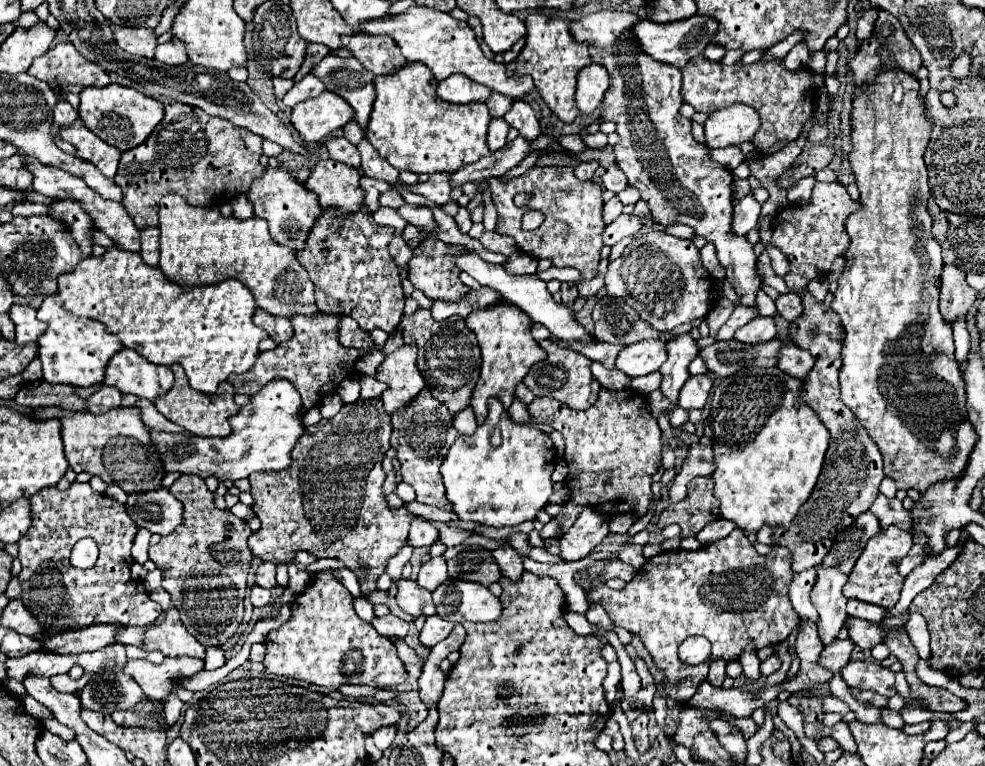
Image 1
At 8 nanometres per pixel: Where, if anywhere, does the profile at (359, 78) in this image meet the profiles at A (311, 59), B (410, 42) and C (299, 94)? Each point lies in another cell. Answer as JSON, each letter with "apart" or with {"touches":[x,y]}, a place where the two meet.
{"A":{"touches":[320,60]},"B":"apart","C":{"touches":[320,79]}}

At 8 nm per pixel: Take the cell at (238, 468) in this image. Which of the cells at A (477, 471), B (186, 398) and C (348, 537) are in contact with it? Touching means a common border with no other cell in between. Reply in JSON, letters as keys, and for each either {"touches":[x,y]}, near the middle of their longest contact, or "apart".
{"A":"apart","B":{"touches":[219,437]},"C":{"touches":[284,468]}}

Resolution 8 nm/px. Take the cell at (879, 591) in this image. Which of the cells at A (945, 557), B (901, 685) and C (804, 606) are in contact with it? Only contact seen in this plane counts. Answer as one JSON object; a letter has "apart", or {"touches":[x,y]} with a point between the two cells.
{"A":{"touches":[899,596]},"B":"apart","C":"apart"}

